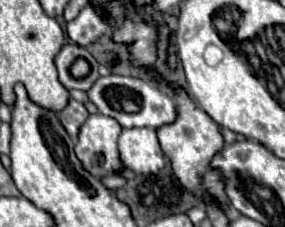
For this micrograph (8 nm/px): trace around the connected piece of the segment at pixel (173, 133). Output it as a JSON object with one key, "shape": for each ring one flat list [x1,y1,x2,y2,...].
{"shape":[[178,90,178,94,174,96,176,98,176,104,178,104,178,120,172,124,172,126,162,126,158,130,158,140,160,140,160,146,166,154,166,158,172,160,172,168,174,168,174,174,176,178,180,180,180,184,190,190,190,192,196,192,198,196,208,190,216,202,226,208,226,198,224,198,224,184,220,180,220,174,216,174,216,170,212,170,208,164,212,160,212,154,216,154,218,150,222,150,224,146,224,140,222,140,222,134,220,134,220,128,214,124,214,120,202,112,196,102,192,102,186,92]]}

